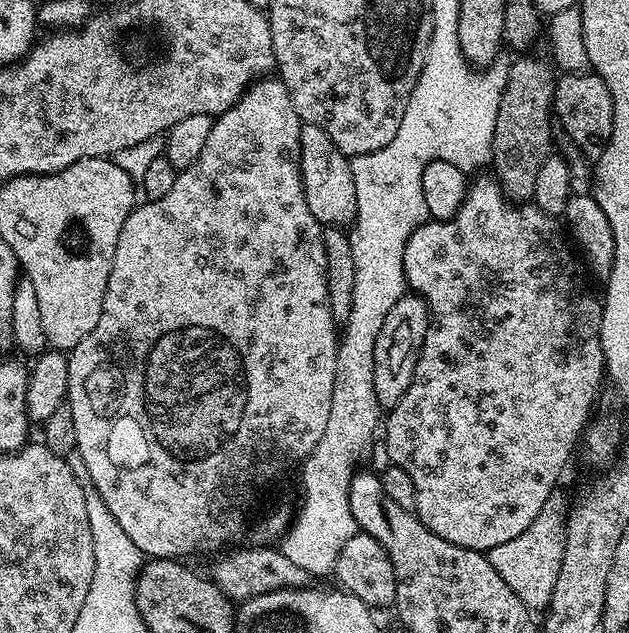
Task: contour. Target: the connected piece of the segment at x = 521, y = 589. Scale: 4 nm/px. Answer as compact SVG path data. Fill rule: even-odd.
M554 491L547 503L543 503L543 511L535 515L535 523L527 527L523 535L515 535L511 543L499 543L499 547L487 550L491 567L503 575L503 583L519 595L521 602L531 611L544 611L549 608L551 591L555 587L555 579L559 579L559 567L563 563L565 550L565 497L561 491ZM561 508L562 513L561 513ZM538 609L538 610L537 610Z

